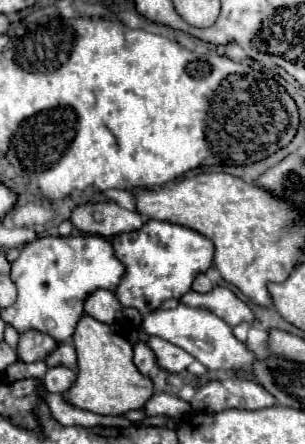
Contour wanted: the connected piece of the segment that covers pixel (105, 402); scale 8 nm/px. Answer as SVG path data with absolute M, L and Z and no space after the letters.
M83 314L73 332L73 346L77 350L77 378L65 392L65 402L101 416L121 416L129 410L143 408L153 394L153 384L133 364L135 342L129 338L139 336L139 328L127 320L105 324Z

